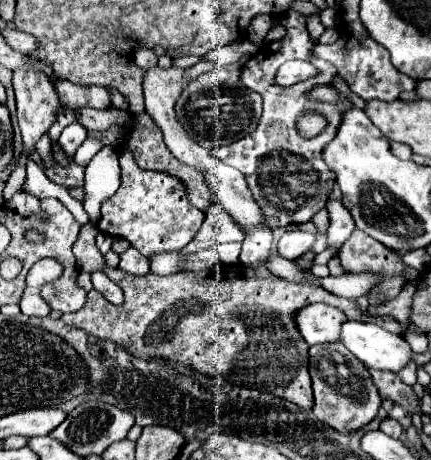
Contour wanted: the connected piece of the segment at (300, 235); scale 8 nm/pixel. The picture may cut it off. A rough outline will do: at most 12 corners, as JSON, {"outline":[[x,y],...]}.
{"outline":[[290,230],[278,240],[278,254],[296,260],[314,244],[314,234]]}

